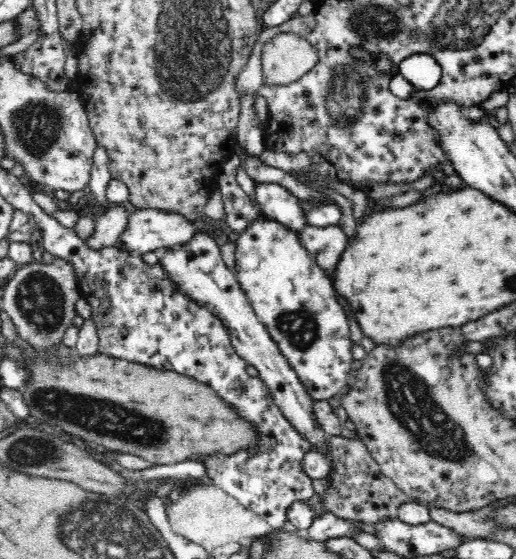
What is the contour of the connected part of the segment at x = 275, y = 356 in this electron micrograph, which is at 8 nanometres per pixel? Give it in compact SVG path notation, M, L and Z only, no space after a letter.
M199 235L192 241L180 247L155 251L158 254L158 265L165 271L165 279L169 279L174 290L197 303L197 306L205 308L214 319L222 323L222 327L229 333L235 352L246 360L251 371L256 372L272 389L276 403L283 409L284 415L296 425L299 432L312 441L314 447L325 448L323 431L319 430L313 415L310 414L313 400L302 386L297 373L281 354L264 322L257 317L256 309L249 302L244 288L236 279L235 272L225 265L217 242L207 235Z

